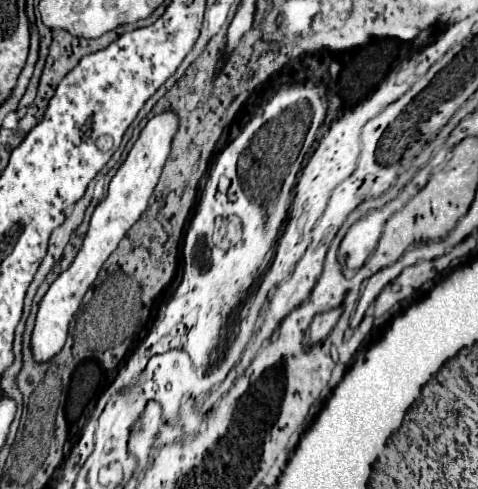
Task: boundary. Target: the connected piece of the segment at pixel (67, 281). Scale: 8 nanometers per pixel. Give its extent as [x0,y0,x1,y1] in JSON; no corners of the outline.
[30,113,178,363]

